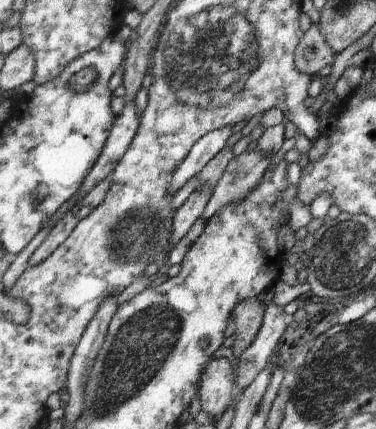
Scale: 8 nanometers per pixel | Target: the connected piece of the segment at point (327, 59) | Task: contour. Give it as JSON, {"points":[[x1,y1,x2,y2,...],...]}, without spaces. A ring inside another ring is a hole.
{"points":[[312,24,310,29,302,36,294,54,294,66,302,74,316,75,324,67,332,65,336,54,326,44,319,24]]}

